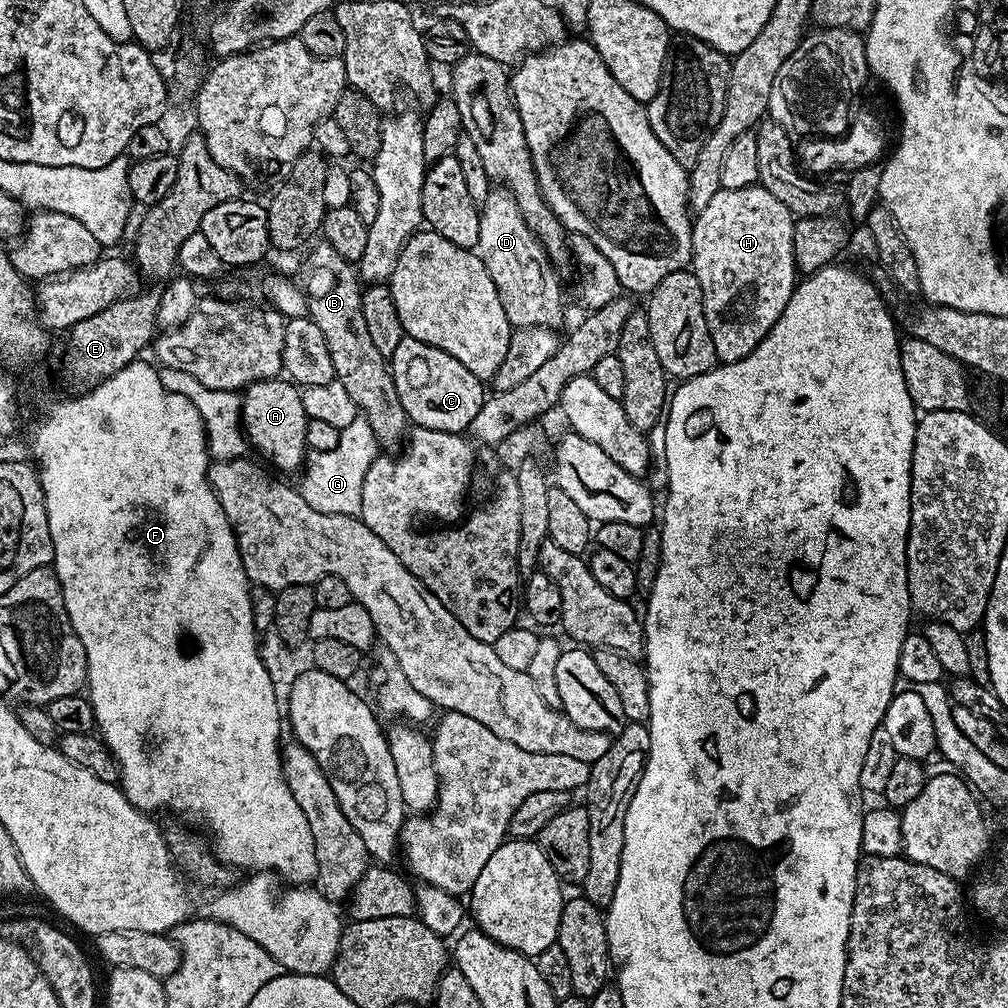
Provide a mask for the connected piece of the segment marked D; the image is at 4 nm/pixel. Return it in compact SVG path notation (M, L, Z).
M507 190L489 192L480 208L475 251L486 266L498 290L498 298L502 298L502 310L506 310L506 318L513 326L528 328L532 324L543 324L546 328L559 329L560 319L564 316L564 304L560 301L557 269L545 256L539 238L532 233L530 226L526 226L514 198Z

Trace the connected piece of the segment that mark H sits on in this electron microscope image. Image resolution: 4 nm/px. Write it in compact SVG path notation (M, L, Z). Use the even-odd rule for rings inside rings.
M753 186L730 190L721 188L706 210L695 213L692 221L691 271L696 273L702 286L702 298L706 310L706 326L710 326L710 338L714 342L717 361L729 364L746 358L766 338L766 334L778 322L790 294L796 289L798 273L794 262L794 226L792 211L770 190Z

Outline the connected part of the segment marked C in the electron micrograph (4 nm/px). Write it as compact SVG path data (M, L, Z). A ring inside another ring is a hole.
M404 335L390 357L390 367L398 398L415 427L458 433L471 429L486 399L485 385L458 358Z

